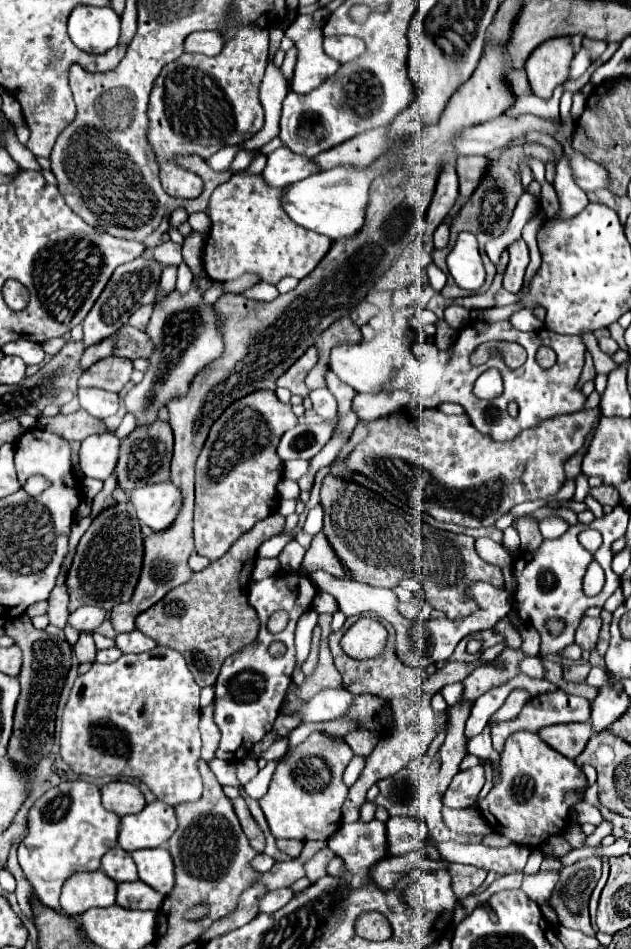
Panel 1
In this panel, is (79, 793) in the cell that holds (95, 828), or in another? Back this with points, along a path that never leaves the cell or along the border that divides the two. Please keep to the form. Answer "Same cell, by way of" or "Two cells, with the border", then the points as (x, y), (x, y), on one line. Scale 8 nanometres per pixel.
Same cell, by way of (93, 820)

